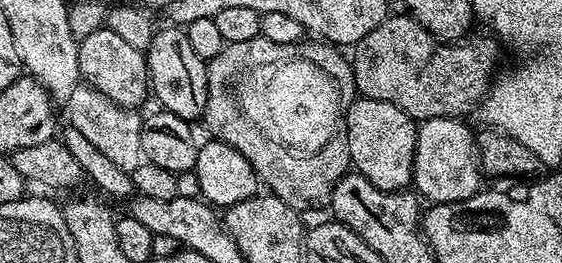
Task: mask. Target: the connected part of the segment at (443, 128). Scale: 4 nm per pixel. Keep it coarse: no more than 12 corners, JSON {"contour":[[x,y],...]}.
{"contour":[[465,119],[418,124],[412,184],[430,204],[483,187]]}

